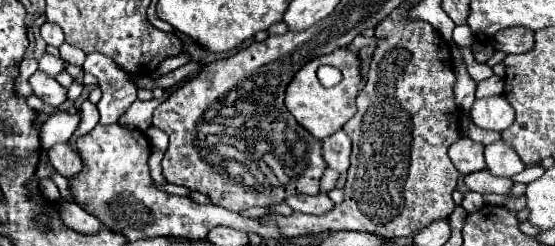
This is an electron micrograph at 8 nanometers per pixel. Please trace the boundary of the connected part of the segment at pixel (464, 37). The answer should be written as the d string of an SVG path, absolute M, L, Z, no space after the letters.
M458 25L458 27L454 27L454 43L460 45L460 47L474 43L474 33L470 31L468 25Z

